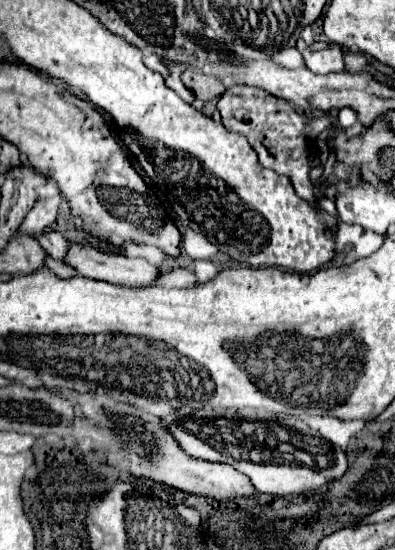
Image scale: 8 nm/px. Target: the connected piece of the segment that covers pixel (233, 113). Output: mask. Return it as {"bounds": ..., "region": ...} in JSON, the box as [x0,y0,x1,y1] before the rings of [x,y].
{"bounds":[218,86,316,204],"region":[[[232,86],[218,100],[218,112],[222,116],[222,124],[228,130],[244,134],[250,140],[252,148],[258,152],[258,158],[266,168],[288,176],[300,198],[312,204],[316,202],[312,192],[312,182],[310,182],[312,146],[304,132],[306,118],[294,106],[254,86]]]}

